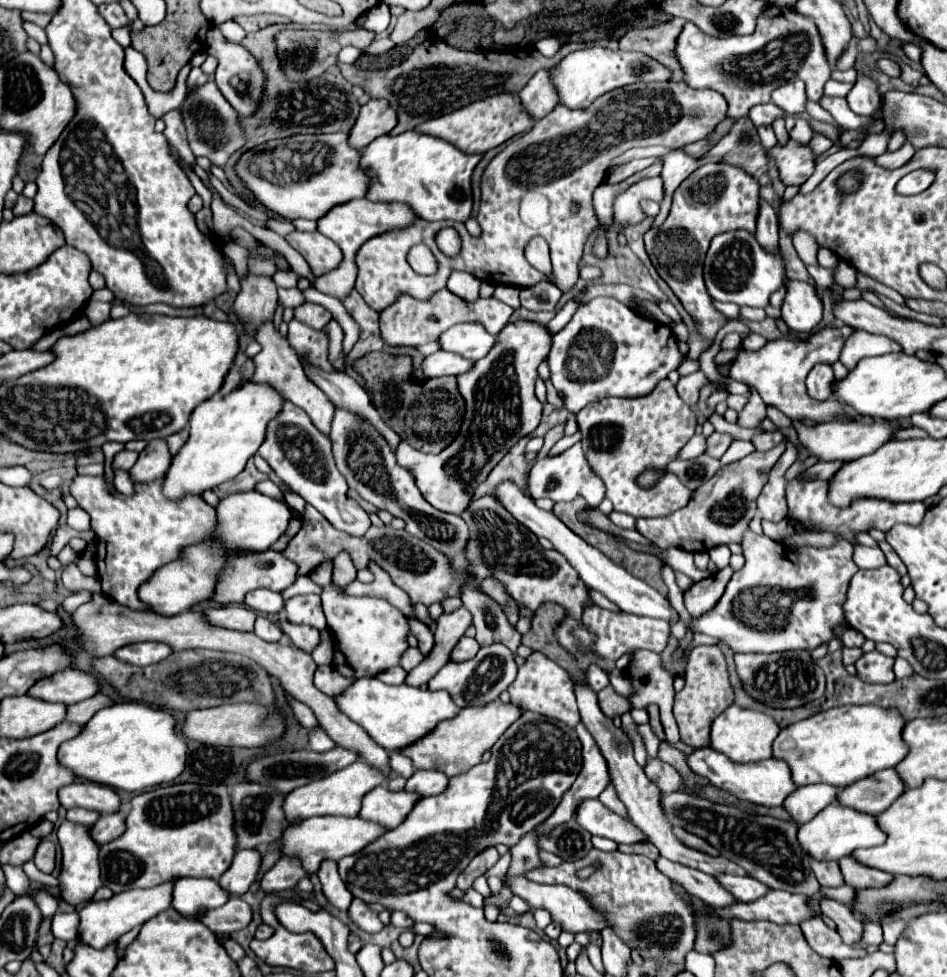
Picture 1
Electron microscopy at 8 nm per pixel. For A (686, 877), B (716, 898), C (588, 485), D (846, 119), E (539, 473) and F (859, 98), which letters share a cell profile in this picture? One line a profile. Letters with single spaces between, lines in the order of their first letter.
A B
C E
D
F

